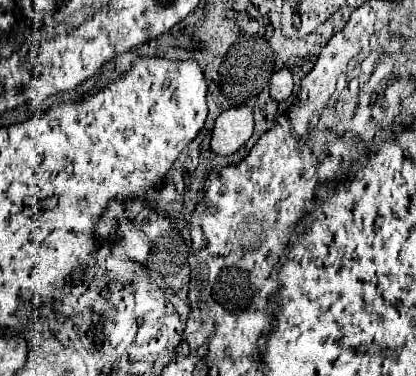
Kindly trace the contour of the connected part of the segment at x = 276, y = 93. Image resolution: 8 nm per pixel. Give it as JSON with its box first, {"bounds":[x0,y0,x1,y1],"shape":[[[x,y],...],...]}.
{"bounds":[270,69,294,103],"shape":[[[280,69],[278,73],[272,75],[272,81],[270,81],[270,97],[276,103],[286,101],[292,95],[292,89],[294,89],[294,81],[292,81],[292,73],[288,69]]]}

